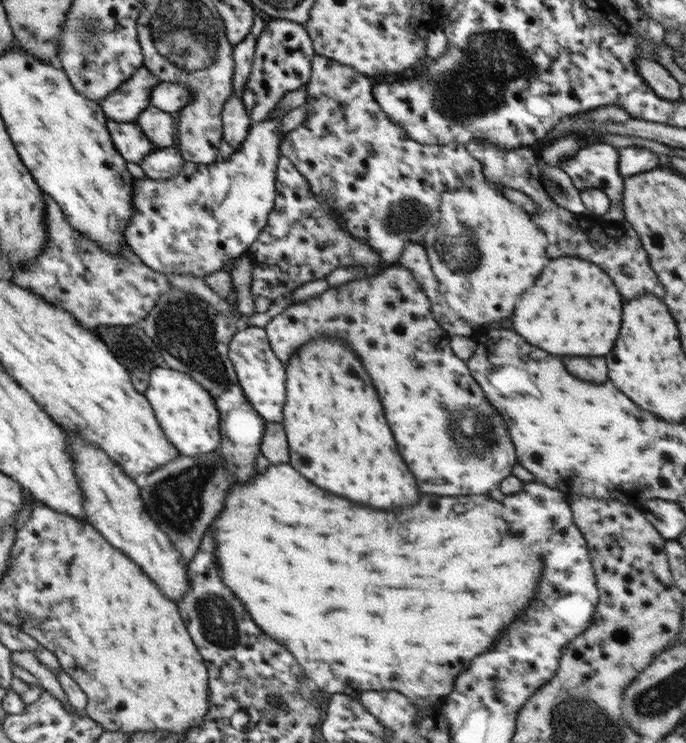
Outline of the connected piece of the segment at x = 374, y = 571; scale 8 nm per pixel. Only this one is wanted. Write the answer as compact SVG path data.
M290 463L271 464L264 474L258 474L258 480L252 480L250 484L242 484L238 488L230 490L230 500L226 500L226 512L214 520L214 528L218 532L218 570L224 584L242 600L248 608L253 621L274 640L281 642L304 669L307 678L313 687L323 690L331 695L340 694L360 696L366 691L397 690L405 694L419 708L419 723L425 717L425 706L430 702L441 700L449 695L455 687L456 676L464 672L472 658L488 652L490 640L492 644L504 630L504 618L506 628L524 612L530 604L530 600L536 596L538 582L542 578L542 558L528 546L518 540L518 536L508 536L508 523L502 518L500 510L502 504L492 500L490 496L434 496L426 494L420 496L416 506L406 506L404 510L404 538L400 534L402 530L402 512L382 512L368 506L354 506L348 498L338 498L312 482L304 482L304 476L300 476Z

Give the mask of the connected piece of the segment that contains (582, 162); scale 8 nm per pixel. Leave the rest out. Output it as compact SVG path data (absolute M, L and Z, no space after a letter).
M597 145L581 148L573 157L564 159L559 167L566 172L579 191L587 188L599 188L609 196L611 202L622 205L624 179L618 172L618 163L620 163L620 152L617 148Z

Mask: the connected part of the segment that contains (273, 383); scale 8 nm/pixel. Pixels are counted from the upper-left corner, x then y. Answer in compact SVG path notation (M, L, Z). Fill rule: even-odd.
M242 325L229 344L229 359L236 367L245 395L264 421L283 422L284 406L288 401L288 370L269 344L265 328Z

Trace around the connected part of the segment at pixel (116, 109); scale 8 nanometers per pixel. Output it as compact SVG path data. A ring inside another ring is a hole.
M144 66L122 84L122 88L111 94L109 98L100 100L107 116L121 123L134 123L141 118L153 102L153 94L163 80L150 68Z

